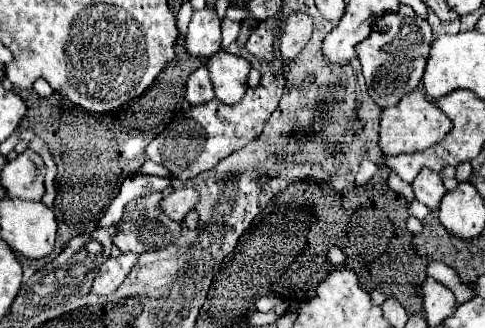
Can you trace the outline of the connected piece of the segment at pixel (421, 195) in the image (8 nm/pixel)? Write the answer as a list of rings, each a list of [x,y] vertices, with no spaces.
[[[429,169],[421,171],[421,175],[417,175],[417,179],[413,181],[413,191],[415,191],[417,201],[427,205],[431,211],[435,211],[439,207],[443,195],[447,193],[441,177]]]

